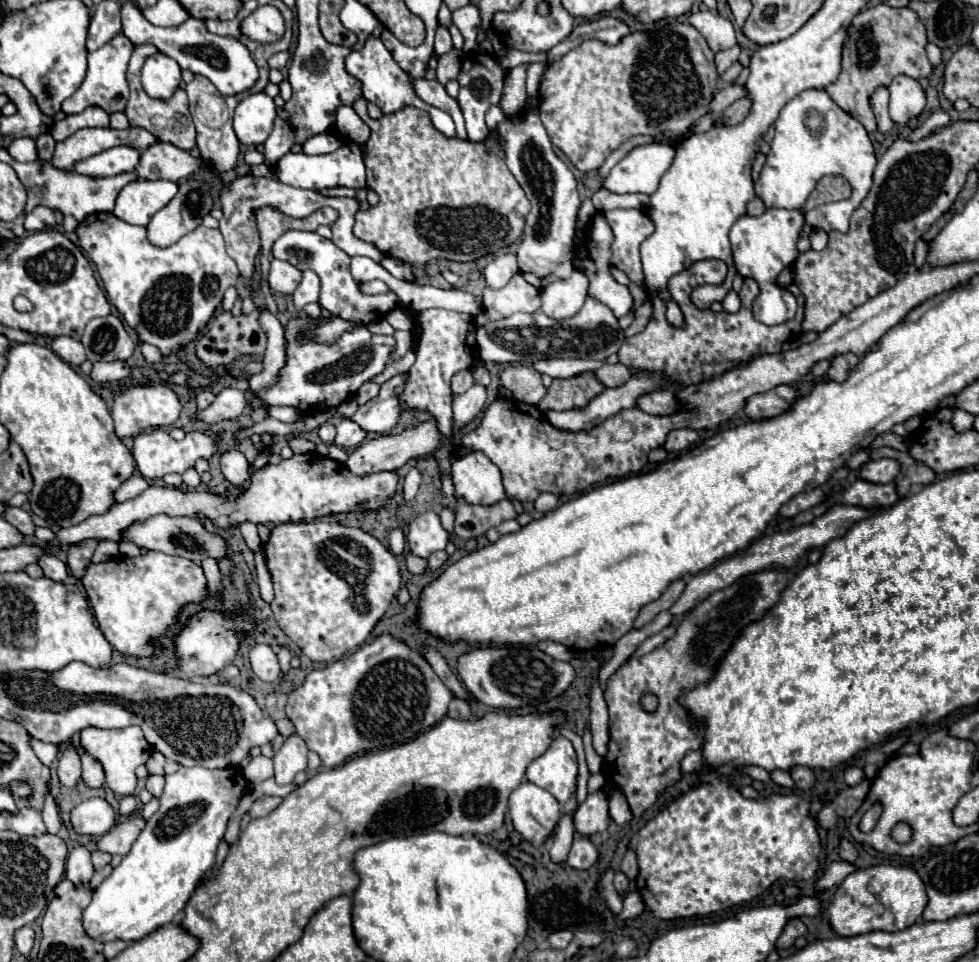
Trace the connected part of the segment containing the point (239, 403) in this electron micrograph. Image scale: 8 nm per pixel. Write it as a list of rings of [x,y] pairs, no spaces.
[[[224,388],[216,400],[204,408],[204,410],[198,410],[194,414],[196,420],[202,420],[206,424],[216,424],[216,422],[222,422],[222,420],[234,420],[242,414],[246,406],[246,396],[244,392],[236,390],[236,388]]]

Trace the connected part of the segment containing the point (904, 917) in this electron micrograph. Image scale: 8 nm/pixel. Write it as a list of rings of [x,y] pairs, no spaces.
[[[870,866],[844,878],[828,906],[828,920],[838,936],[858,936],[868,932],[898,932],[916,924],[926,908],[926,888],[916,870],[906,866]]]

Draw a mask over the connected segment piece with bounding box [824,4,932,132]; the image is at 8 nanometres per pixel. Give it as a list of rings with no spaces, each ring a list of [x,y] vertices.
[[[886,4],[872,6],[856,14],[850,22],[842,50],[842,72],[838,80],[824,90],[844,112],[860,120],[868,132],[874,132],[876,120],[870,108],[870,96],[880,86],[888,86],[898,74],[914,80],[928,78],[932,74],[932,64],[926,58],[926,44],[926,30],[916,12],[910,8],[890,8]]]

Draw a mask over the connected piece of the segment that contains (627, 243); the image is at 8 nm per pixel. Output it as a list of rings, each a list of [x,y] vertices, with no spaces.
[[[610,210],[604,212],[606,222],[612,228],[614,240],[612,240],[612,266],[620,268],[628,274],[628,278],[644,288],[644,274],[640,264],[638,246],[640,242],[654,232],[652,220],[642,210]]]

